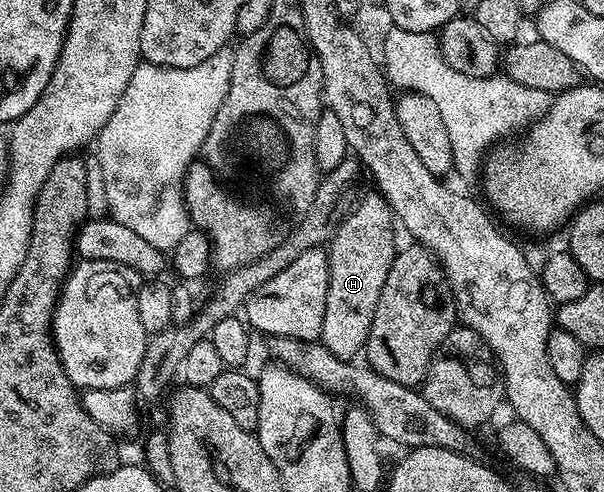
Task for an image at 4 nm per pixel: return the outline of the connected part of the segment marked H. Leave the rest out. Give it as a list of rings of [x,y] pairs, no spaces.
[[[380,192],[362,193],[349,215],[341,221],[327,243],[329,283],[327,284],[327,312],[323,312],[323,328],[319,341],[345,362],[353,362],[356,354],[365,349],[371,320],[375,320],[375,304],[379,292],[391,272],[399,243],[393,239],[395,219],[388,202]]]

